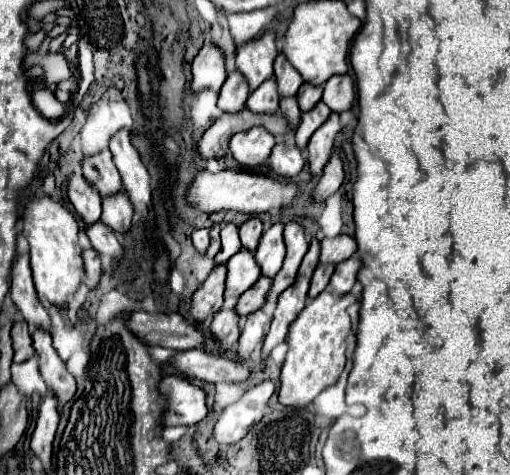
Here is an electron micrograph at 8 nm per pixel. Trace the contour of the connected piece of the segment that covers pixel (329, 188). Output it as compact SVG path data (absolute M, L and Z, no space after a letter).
M334 150L328 164L324 166L324 174L314 190L314 198L326 200L330 194L334 194L342 186L342 182L344 182L344 166L342 166L338 150Z

